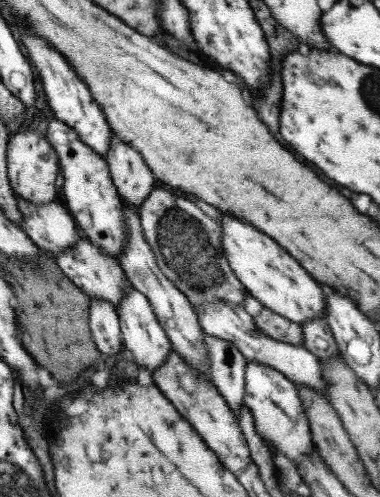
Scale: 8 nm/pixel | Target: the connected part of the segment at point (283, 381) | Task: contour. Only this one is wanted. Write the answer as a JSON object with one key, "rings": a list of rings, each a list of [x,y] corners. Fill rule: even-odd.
{"rings":[[[260,361],[248,362],[245,390],[245,404],[253,416],[256,432],[268,448],[269,444],[272,444],[280,453],[290,458],[296,467],[302,455],[317,452],[312,444],[312,436],[309,434],[310,424],[300,404],[295,384],[282,371]]]}

